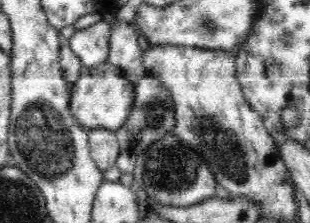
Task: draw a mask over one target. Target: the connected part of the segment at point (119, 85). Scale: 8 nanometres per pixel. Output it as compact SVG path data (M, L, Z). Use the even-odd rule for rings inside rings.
M111 66L107 72L83 69L80 77L70 86L69 109L75 121L88 131L105 128L116 132L129 118L134 100L134 84L120 72L119 68Z

